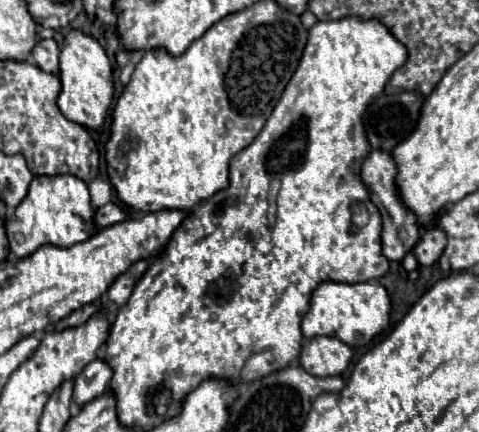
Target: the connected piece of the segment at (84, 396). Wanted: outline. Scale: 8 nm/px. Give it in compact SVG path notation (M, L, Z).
M104 360L90 362L82 374L76 376L74 384L74 402L84 406L86 402L98 398L102 392L106 392L112 378L112 368Z

